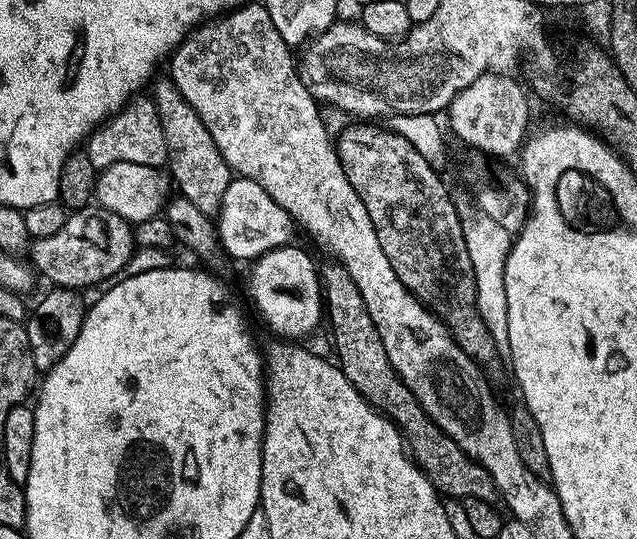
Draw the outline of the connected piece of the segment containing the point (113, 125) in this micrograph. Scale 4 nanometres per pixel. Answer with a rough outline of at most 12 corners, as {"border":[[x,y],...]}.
{"border":[[135,97],[84,144],[97,172],[166,167],[153,98]]}

